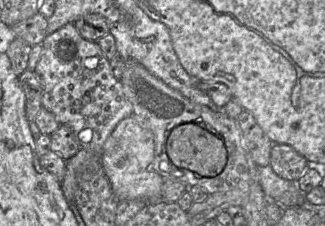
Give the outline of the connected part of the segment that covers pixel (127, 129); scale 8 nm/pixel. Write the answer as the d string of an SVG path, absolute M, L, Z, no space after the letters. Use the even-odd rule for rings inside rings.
M134 115L122 119L107 138L100 153L100 161L118 201L141 200L152 203L161 200L165 180L157 173L154 164L154 135Z

